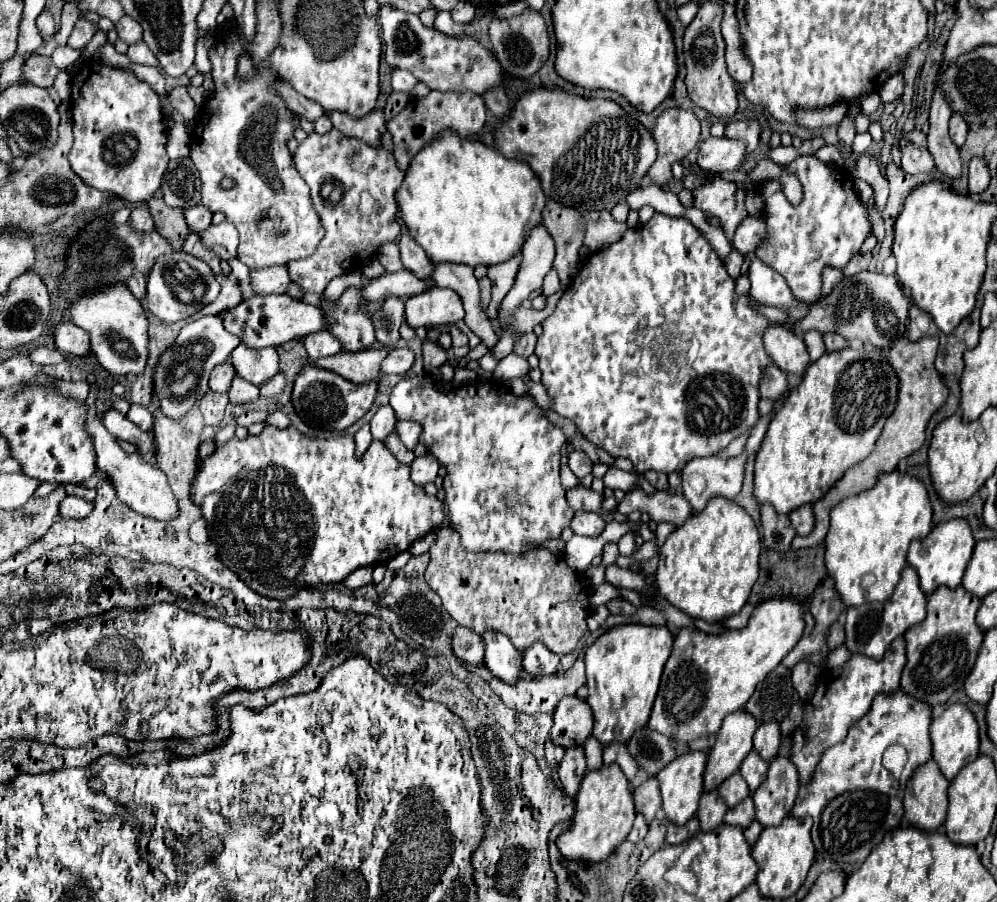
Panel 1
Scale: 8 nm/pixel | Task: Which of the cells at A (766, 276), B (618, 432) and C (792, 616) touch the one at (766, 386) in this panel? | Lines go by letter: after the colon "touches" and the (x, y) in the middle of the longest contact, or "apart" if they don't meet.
A: apart
B: touches (761, 380)
C: apart

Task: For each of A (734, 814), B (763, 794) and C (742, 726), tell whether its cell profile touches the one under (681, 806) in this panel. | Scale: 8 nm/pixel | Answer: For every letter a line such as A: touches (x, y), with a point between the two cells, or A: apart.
A: apart
B: apart
C: touches (703, 771)

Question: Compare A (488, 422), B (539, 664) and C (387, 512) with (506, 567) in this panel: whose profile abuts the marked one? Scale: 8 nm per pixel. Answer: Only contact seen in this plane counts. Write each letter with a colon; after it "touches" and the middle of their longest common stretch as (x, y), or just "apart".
A: touches (479, 551)
B: touches (544, 645)
C: touches (438, 527)

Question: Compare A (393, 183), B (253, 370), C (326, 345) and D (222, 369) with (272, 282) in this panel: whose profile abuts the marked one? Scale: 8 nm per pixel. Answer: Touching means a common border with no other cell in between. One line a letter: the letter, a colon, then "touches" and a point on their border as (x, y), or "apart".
A: touches (288, 273)
B: apart
C: apart
D: apart

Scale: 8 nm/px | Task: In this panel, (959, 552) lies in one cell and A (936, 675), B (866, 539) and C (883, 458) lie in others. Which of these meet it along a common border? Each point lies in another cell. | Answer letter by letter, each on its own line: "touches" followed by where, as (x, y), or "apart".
A: touches (944, 586)
B: touches (912, 541)
C: apart

